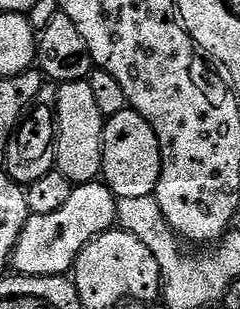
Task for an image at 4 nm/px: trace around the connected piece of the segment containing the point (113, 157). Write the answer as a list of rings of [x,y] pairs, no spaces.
[[[130,109],[110,116],[103,125],[103,169],[101,172],[102,182],[113,192],[116,200],[125,197],[149,197],[154,195],[157,189],[157,181],[163,172],[163,158],[157,141],[157,133],[137,112]]]

